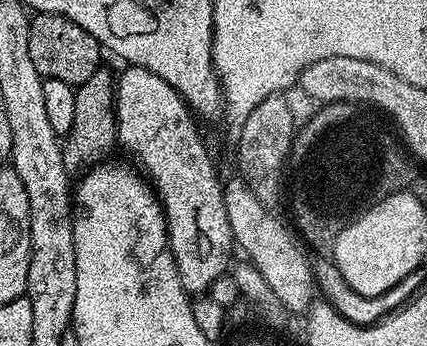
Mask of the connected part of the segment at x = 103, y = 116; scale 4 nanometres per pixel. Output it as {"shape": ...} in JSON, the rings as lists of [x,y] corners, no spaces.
{"shape":[[[106,68],[98,69],[88,81],[77,85],[74,91],[74,122],[63,137],[62,157],[67,173],[76,176],[96,165],[103,163],[109,156],[110,150],[117,145],[117,124],[114,114],[114,86],[116,83],[113,73]]]}

